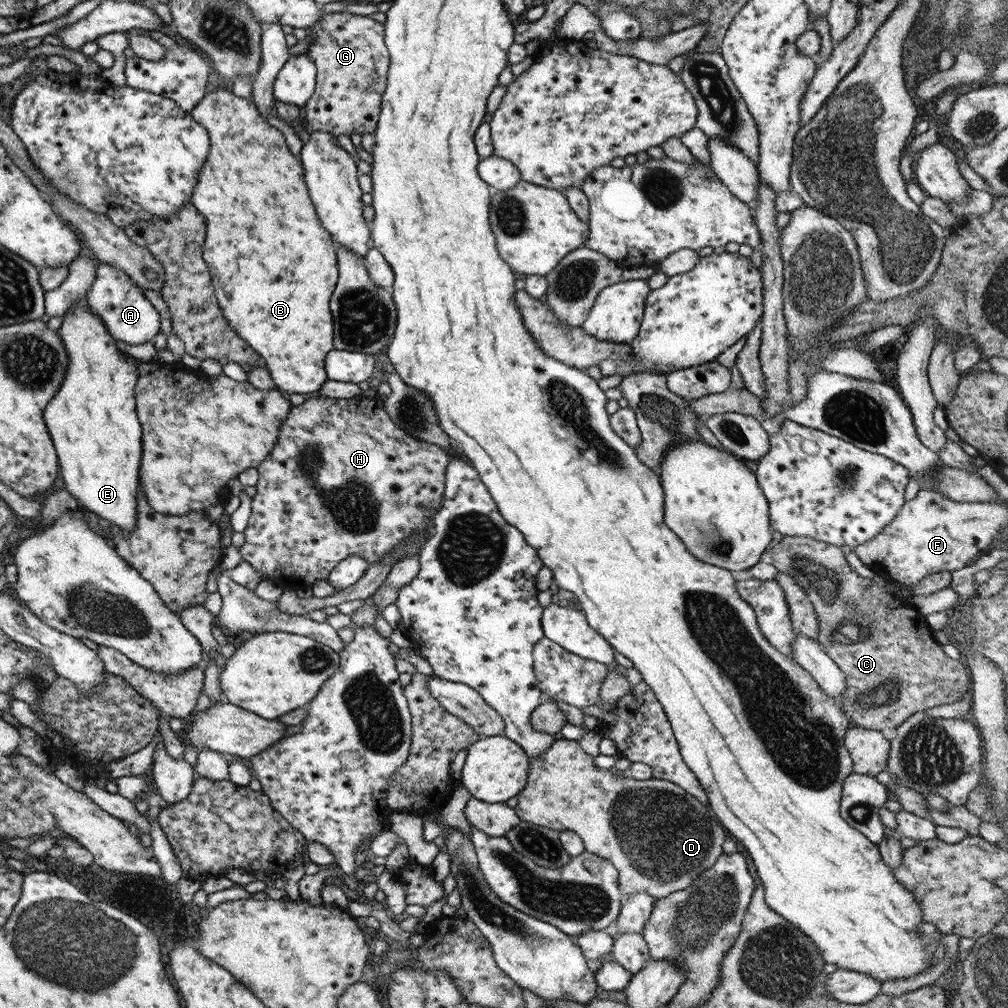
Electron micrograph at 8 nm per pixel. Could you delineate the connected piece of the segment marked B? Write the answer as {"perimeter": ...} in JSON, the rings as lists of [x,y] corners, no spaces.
{"perimeter":[[[229,88],[217,89],[211,94],[205,94],[201,101],[195,105],[195,108],[189,112],[195,123],[205,128],[209,146],[209,154],[207,160],[201,168],[201,172],[197,175],[197,184],[193,188],[189,203],[197,208],[207,220],[207,232],[205,232],[205,242],[202,244],[202,259],[207,265],[211,284],[214,288],[214,295],[221,309],[227,324],[235,331],[241,340],[244,340],[261,358],[265,370],[271,378],[276,389],[283,393],[291,394],[308,394],[310,396],[319,390],[319,387],[327,380],[324,370],[325,355],[333,349],[332,341],[332,316],[328,307],[331,293],[333,292],[338,277],[336,263],[336,249],[333,248],[330,236],[323,230],[323,226],[319,224],[313,203],[309,198],[307,187],[303,177],[303,170],[299,163],[298,157],[293,156],[287,146],[285,140],[279,132],[269,126],[263,116],[259,115],[259,111],[255,109],[255,105],[251,100],[245,100],[233,96],[229,92]]]}

